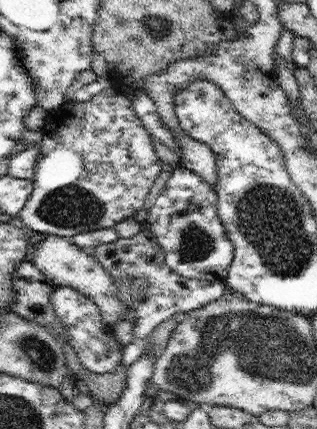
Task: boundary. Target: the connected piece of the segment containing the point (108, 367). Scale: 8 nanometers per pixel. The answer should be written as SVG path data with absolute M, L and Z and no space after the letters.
M55 287L52 289L52 307L58 321L66 329L69 343L77 352L77 359L88 371L95 374L112 372L122 361L121 342L116 340L112 327L104 324L102 313L88 297L83 296L72 287Z

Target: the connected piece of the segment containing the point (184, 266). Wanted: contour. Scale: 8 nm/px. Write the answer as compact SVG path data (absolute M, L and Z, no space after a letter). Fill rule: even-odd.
M184 166L173 170L164 189L149 209L144 226L162 247L167 265L186 278L225 282L234 247L217 213L217 194L207 182ZM208 204L206 208L198 208Z

